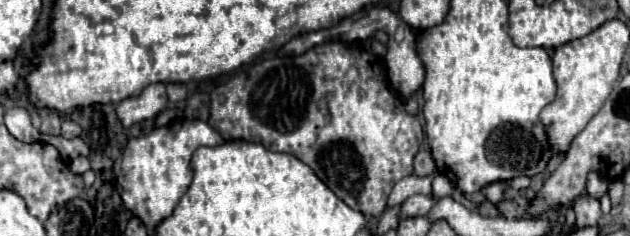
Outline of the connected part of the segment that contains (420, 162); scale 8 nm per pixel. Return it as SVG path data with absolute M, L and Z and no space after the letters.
M420 150L414 158L414 174L416 176L430 176L436 172L436 164L428 150Z

